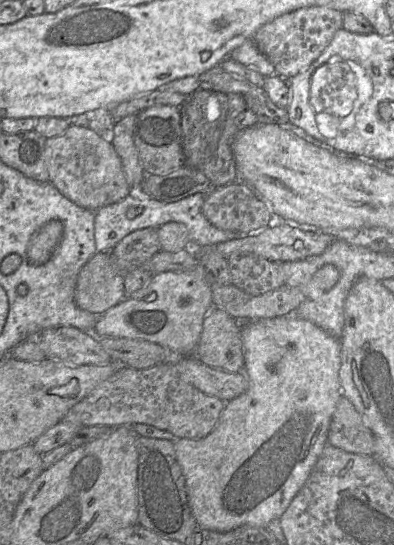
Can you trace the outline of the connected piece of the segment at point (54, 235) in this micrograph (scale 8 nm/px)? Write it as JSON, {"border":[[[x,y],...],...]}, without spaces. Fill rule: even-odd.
{"border":[[[50,220],[31,237],[27,246],[27,260],[33,265],[45,264],[63,235],[63,225],[59,220]]]}

